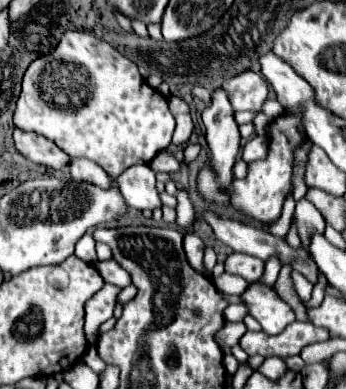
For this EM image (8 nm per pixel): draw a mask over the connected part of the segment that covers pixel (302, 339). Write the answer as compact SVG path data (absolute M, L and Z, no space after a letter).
M294 320L292 326L286 326L286 330L276 336L268 336L263 331L246 332L240 338L240 348L250 356L260 354L264 358L268 356L284 358L284 356L300 354L304 346L320 340L328 340L328 330L316 328L314 324L308 324L308 322Z

